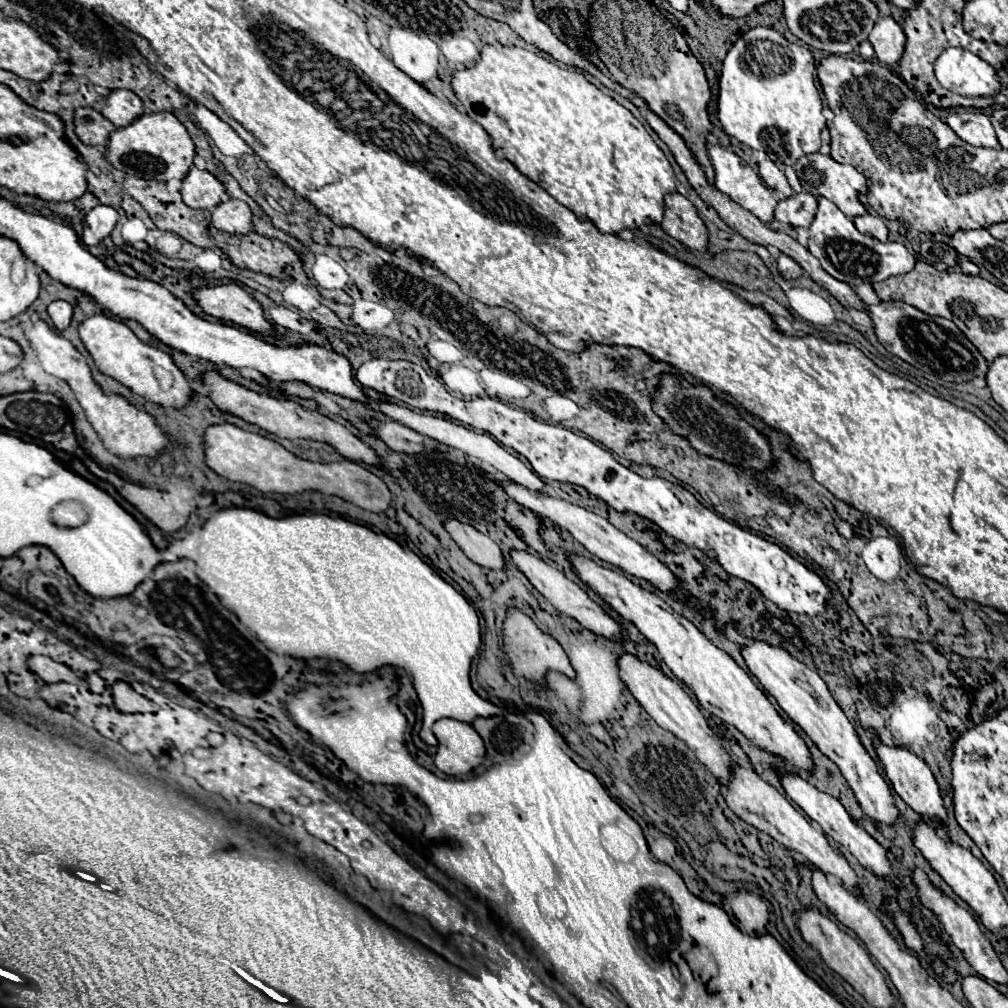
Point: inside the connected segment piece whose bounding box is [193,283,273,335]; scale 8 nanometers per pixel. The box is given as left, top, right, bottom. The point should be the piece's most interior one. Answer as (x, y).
(230, 302)

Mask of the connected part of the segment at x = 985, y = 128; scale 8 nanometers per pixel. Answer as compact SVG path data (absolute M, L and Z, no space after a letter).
M965 109L951 111L951 115L947 117L947 125L963 141L967 141L971 145L999 149L999 141L995 137L993 125L991 125L989 117L985 113L981 113L981 111L965 111Z

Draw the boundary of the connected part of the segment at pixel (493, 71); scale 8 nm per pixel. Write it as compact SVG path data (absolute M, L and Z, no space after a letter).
M485 45L481 59L473 67L453 73L451 87L465 113L489 133L495 155L511 161L521 175L543 187L561 205L571 209L577 219L591 221L601 233L621 233L647 221L661 221L663 195L675 191L671 163L655 145L645 125L613 97L601 93L583 73L563 69L521 47Z

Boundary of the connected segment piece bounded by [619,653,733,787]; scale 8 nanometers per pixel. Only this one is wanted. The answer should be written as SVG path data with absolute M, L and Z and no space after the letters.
M625 653L619 659L619 673L623 683L627 685L627 689L633 693L633 697L639 701L639 705L655 719L655 723L667 731L671 731L675 737L679 737L683 743L687 743L687 747L697 755L697 759L715 775L715 779L727 787L731 781L731 755L727 753L727 749L723 747L721 739L711 731L711 727L707 725L707 719L703 717L703 713L699 711L699 707L691 701L691 697L679 687L679 683L675 683L673 679L665 677L659 669L651 667L649 663L639 661L637 657Z

